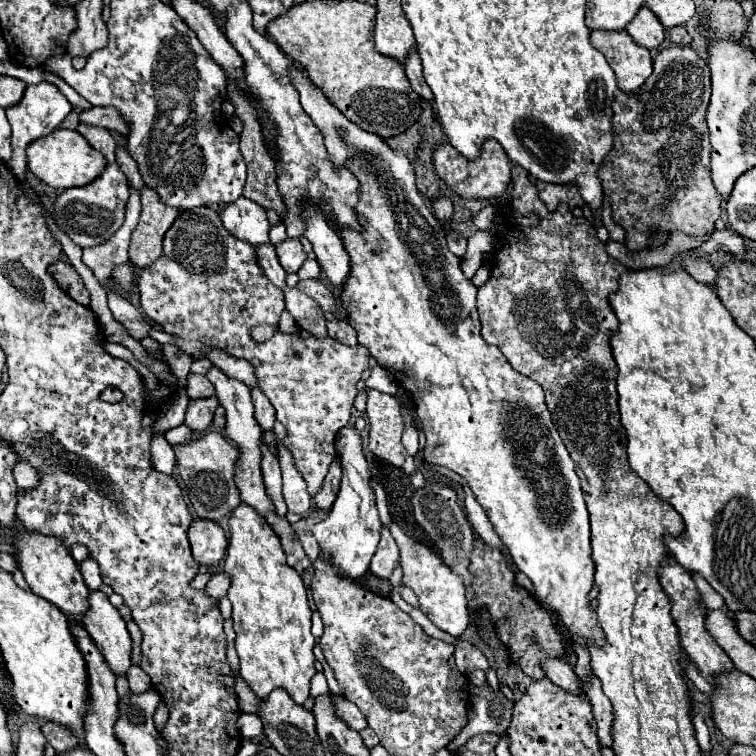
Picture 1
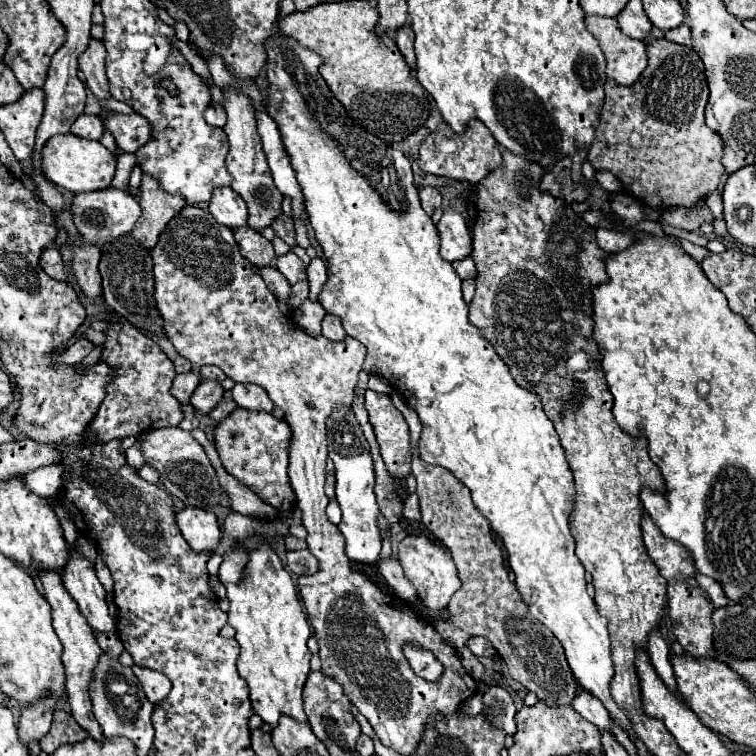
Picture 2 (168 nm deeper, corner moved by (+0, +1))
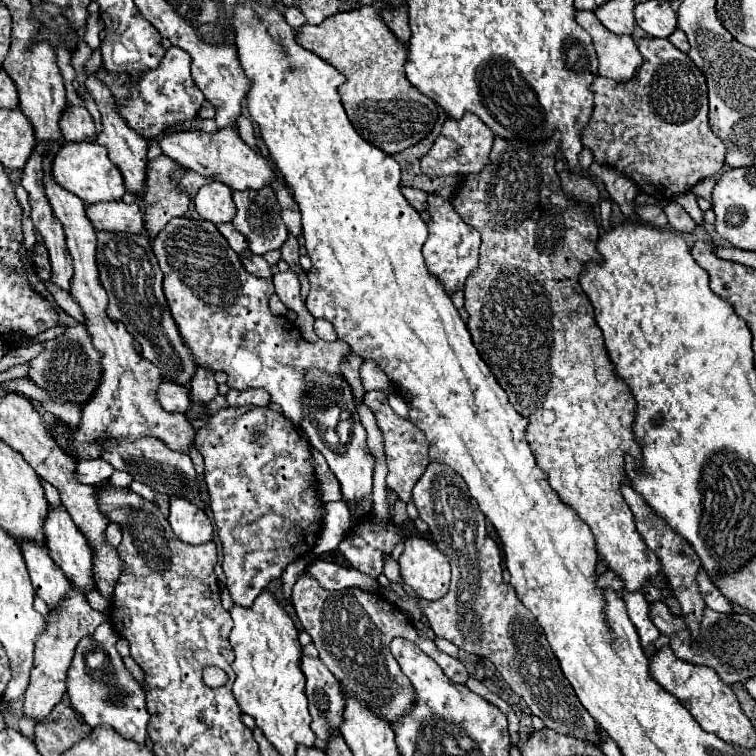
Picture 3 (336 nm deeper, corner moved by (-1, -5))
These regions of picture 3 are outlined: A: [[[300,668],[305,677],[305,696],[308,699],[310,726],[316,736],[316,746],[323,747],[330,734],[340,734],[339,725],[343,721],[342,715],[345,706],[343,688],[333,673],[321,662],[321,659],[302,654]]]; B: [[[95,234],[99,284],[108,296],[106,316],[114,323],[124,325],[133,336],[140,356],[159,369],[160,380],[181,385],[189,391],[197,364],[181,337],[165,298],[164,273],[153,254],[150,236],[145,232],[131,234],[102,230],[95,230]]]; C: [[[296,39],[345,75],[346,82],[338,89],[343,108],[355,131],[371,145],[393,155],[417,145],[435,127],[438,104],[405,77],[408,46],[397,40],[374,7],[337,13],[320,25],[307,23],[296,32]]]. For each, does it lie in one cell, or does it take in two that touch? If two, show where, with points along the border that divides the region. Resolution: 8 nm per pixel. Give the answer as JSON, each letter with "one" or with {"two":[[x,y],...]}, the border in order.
{"A":"one","B":"one","C":"one"}

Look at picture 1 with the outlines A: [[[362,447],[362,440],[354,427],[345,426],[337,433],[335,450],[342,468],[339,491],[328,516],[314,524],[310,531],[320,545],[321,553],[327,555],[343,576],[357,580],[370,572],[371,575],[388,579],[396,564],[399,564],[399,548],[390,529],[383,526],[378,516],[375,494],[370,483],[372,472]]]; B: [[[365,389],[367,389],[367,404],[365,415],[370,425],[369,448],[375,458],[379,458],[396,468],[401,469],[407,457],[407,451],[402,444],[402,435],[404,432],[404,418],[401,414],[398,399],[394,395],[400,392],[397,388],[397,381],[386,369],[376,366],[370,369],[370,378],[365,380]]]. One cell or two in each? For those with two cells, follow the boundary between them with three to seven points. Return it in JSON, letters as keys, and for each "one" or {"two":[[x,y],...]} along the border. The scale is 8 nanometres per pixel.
{"A":{"two":[[383,526],[377,547],[370,560],[369,571]]},"B":{"two":[[367,389],[373,388],[393,395]]}}

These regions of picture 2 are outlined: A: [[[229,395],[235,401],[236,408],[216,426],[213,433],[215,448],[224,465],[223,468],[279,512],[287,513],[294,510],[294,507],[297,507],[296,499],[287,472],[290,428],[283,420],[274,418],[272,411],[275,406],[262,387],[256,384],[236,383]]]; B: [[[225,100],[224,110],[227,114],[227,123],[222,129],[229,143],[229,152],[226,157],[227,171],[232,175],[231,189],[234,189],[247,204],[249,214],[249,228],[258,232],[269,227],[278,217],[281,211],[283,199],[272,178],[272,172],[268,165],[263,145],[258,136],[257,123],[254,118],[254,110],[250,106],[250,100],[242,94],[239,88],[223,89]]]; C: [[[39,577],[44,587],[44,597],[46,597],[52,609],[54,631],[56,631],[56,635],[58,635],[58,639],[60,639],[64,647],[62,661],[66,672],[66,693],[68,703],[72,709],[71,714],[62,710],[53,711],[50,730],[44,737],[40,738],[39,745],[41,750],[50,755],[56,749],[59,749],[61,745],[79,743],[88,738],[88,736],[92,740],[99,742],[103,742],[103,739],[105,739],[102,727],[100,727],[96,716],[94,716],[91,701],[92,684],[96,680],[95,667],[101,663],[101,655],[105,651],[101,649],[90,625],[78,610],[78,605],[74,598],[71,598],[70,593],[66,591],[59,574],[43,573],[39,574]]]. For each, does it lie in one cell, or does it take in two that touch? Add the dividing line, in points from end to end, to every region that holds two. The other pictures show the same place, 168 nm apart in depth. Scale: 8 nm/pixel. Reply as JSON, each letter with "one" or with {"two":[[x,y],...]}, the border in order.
{"A":{"two":[[236,407],[243,407],[252,411],[264,410],[271,413]]},"B":"one","C":{"two":[[71,714],[79,725],[88,735]]}}

